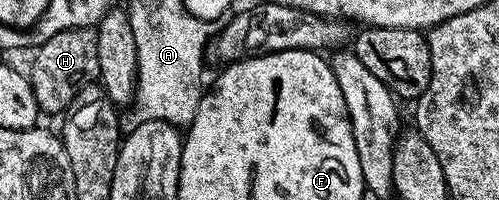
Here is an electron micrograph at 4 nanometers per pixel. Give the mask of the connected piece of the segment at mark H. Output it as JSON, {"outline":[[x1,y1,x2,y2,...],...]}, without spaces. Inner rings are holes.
{"outline":[[72,28,64,32,56,32,52,40,37,47,34,63,28,69,28,77,32,84,32,92,36,96,36,104,43,115,58,114,69,111,76,100,80,88,90,82,98,82,100,59,96,57,97,29]]}

